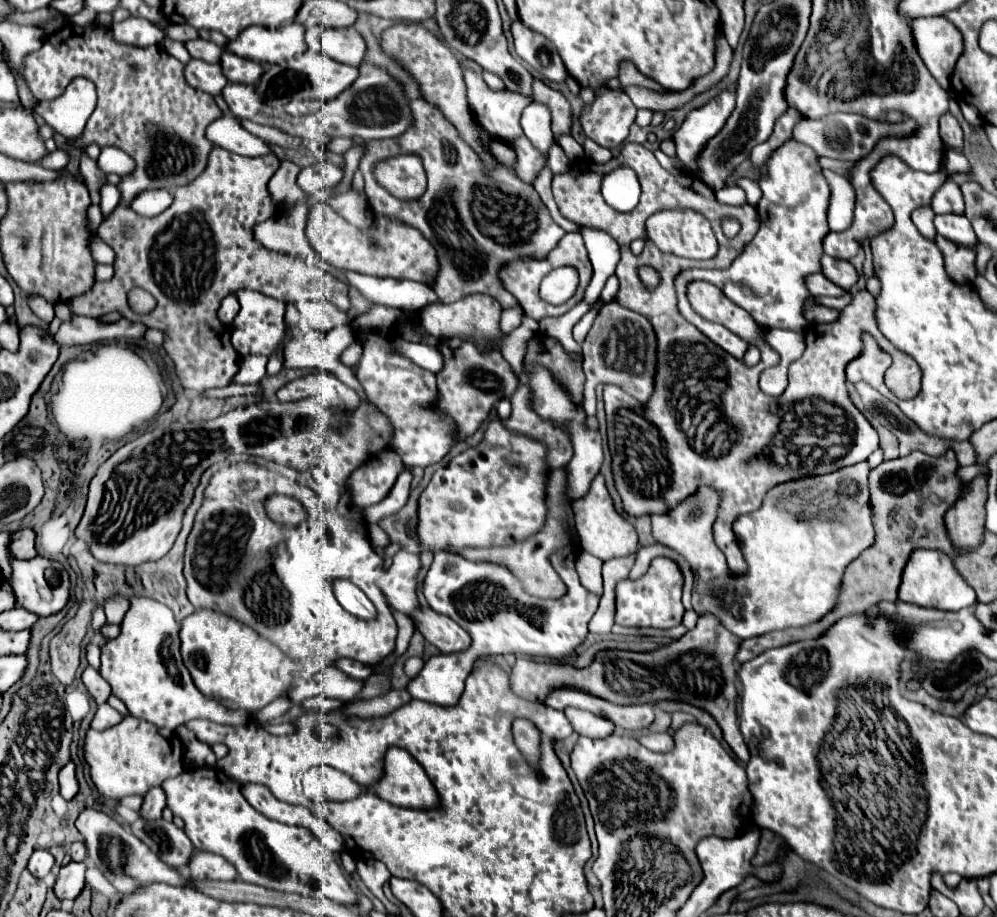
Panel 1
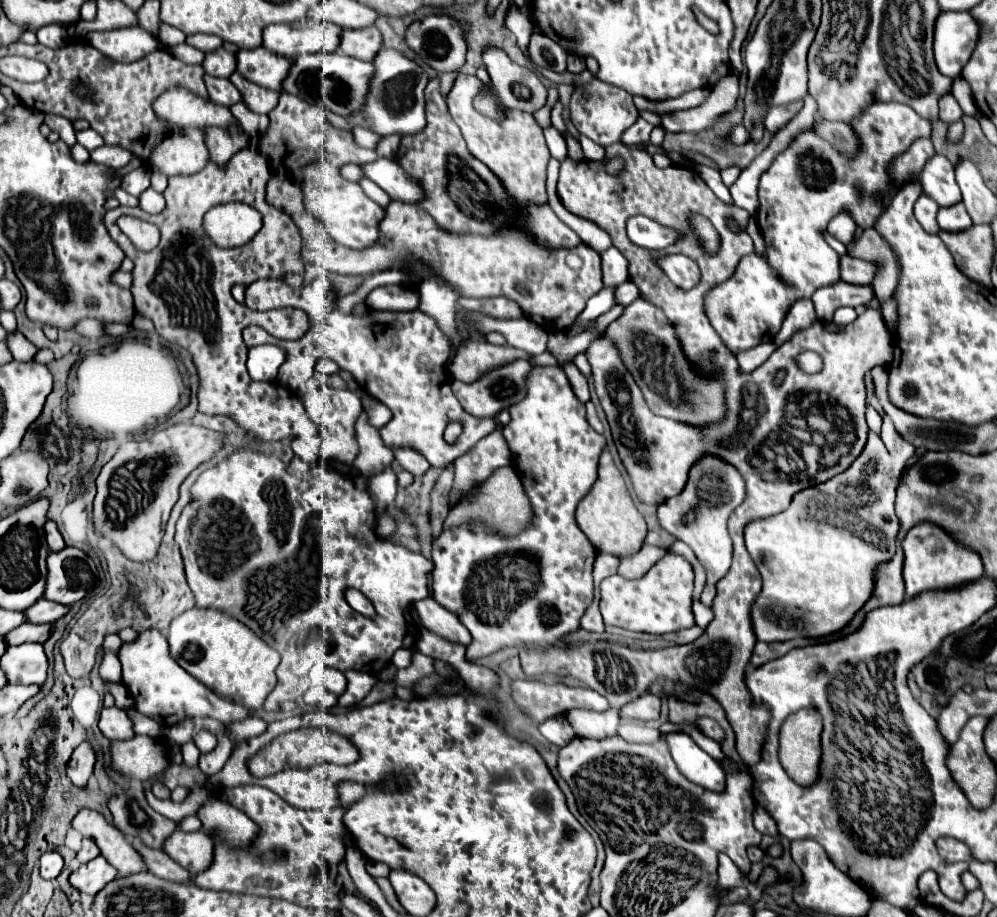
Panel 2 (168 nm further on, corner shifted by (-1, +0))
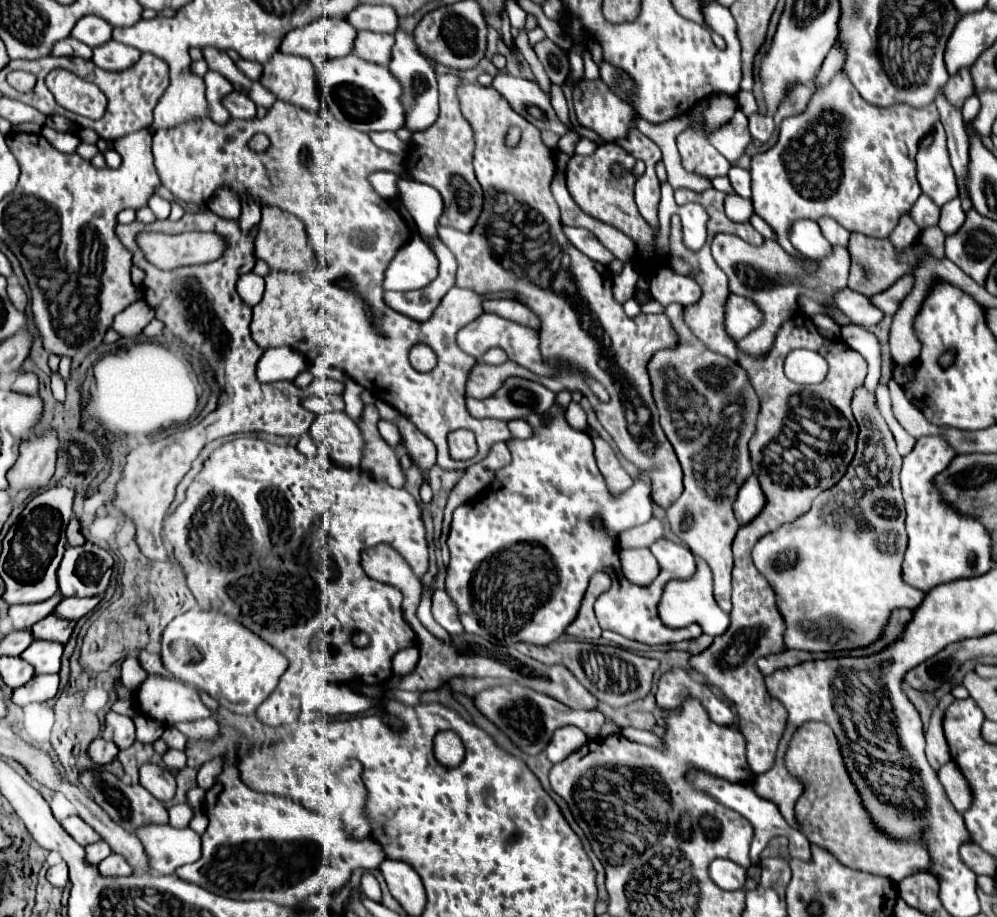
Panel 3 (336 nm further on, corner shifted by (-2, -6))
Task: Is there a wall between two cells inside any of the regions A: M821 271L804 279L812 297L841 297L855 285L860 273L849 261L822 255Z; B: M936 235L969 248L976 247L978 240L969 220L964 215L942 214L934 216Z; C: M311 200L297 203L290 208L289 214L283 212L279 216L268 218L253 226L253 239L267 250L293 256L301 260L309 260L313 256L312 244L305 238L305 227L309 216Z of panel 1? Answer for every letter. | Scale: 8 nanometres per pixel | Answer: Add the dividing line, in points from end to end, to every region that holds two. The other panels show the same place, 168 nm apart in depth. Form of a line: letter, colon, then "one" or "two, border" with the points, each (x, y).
A: two, border (821, 271), (833, 282), (845, 291)
B: one
C: one

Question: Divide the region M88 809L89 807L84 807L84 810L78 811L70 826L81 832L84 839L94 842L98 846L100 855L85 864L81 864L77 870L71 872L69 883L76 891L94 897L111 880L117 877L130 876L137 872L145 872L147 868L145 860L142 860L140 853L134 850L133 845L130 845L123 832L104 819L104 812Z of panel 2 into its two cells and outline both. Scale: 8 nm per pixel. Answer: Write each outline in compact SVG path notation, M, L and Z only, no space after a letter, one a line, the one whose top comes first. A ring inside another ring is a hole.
M102 810L78 811L72 820L71 827L83 834L84 839L94 842L111 866L116 868L117 877L126 877L137 872L147 871L145 860L134 850L127 837L115 825L104 819Z
M104 856L91 859L71 872L69 883L82 894L95 896L108 882L117 878L118 872Z

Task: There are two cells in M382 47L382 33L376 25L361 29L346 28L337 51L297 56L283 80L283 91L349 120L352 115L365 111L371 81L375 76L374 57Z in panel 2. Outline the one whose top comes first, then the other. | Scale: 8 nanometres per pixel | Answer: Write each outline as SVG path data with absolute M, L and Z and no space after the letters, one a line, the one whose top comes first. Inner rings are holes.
M378 27L343 30L339 44L339 51L354 58L367 62L374 61L380 49L383 47L383 37Z
M337 50L332 53L311 53L297 56L283 80L283 91L306 102L334 112L346 119L365 111L371 81L375 76L373 61L367 62Z

